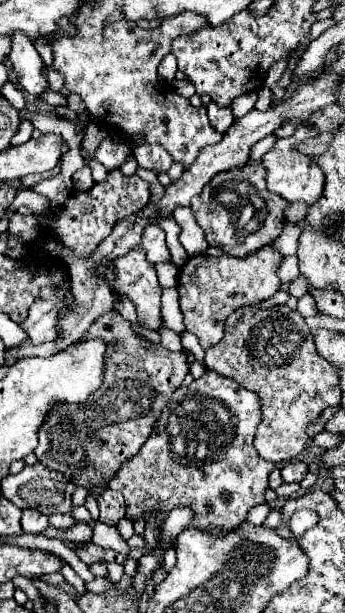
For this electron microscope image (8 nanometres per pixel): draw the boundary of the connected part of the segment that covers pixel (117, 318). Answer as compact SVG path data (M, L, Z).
M119 313L99 317L85 335L85 339L91 337L107 341L119 339L119 347L111 347L111 351L107 351L103 383L85 405L55 407L39 433L39 445L35 449L35 455L43 465L67 475L75 485L83 485L89 491L97 485L107 487L107 479L147 441L153 431L153 423L159 419L163 407L167 407L171 395L189 373L187 355L183 351L173 353L161 343L139 337L131 323Z

